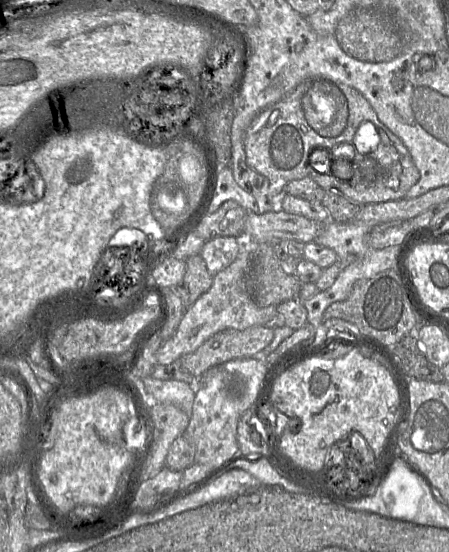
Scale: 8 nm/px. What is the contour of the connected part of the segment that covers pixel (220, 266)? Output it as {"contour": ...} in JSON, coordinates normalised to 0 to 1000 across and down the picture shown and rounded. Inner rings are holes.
{"contour":[[[492,428],[457,437],[443,460],[457,473],[463,493],[477,500],[506,486],[537,451],[537,431]]]}

